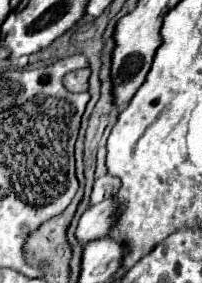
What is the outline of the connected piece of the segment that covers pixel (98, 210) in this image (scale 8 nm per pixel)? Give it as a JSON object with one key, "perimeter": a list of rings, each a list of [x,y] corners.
{"perimeter":[[[104,200],[96,206],[90,206],[78,222],[76,228],[76,240],[84,246],[92,240],[104,238],[108,234],[108,228],[112,224],[112,212],[114,212],[114,204],[112,200]]]}

